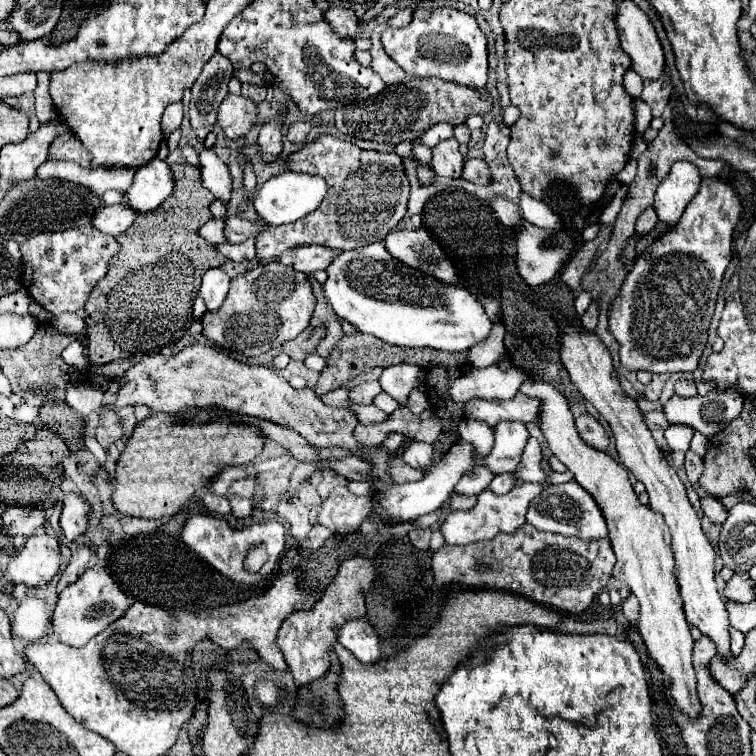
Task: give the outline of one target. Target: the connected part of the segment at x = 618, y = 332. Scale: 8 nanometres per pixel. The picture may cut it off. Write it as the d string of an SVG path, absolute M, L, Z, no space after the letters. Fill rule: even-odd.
M702 178L700 192L686 206L682 220L664 236L660 236L634 262L620 296L610 308L610 330L620 342L620 362L628 370L662 372L692 372L706 346L708 326L712 320L716 296L722 276L732 260L732 234L740 220L740 198L728 182L716 178Z

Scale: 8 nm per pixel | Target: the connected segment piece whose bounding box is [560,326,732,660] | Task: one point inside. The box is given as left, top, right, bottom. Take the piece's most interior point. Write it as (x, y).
(586, 359)

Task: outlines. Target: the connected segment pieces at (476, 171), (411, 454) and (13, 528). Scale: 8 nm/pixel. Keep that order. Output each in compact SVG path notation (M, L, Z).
M466 160L466 168L464 168L462 178L470 180L474 184L482 184L482 186L488 186L492 182L490 180L490 168L484 160Z
M412 442L404 454L402 454L402 460L412 466L412 468L428 468L430 462L432 462L432 446L430 444L424 444L424 442Z
M8 506L4 526L8 536L32 536L46 524L46 510L28 506Z

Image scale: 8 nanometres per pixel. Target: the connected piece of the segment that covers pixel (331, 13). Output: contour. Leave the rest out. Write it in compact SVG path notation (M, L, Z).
M330 6L330 10L324 12L324 16L326 16L326 20L330 20L330 26L340 36L346 36L346 38L352 38L354 36L354 32L358 28L358 22L356 22L356 16L354 16L352 10Z

